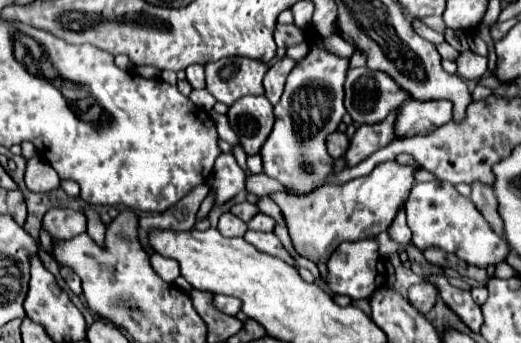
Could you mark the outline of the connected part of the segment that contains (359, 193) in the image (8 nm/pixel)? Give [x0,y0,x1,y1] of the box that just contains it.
[270,161,418,263]

